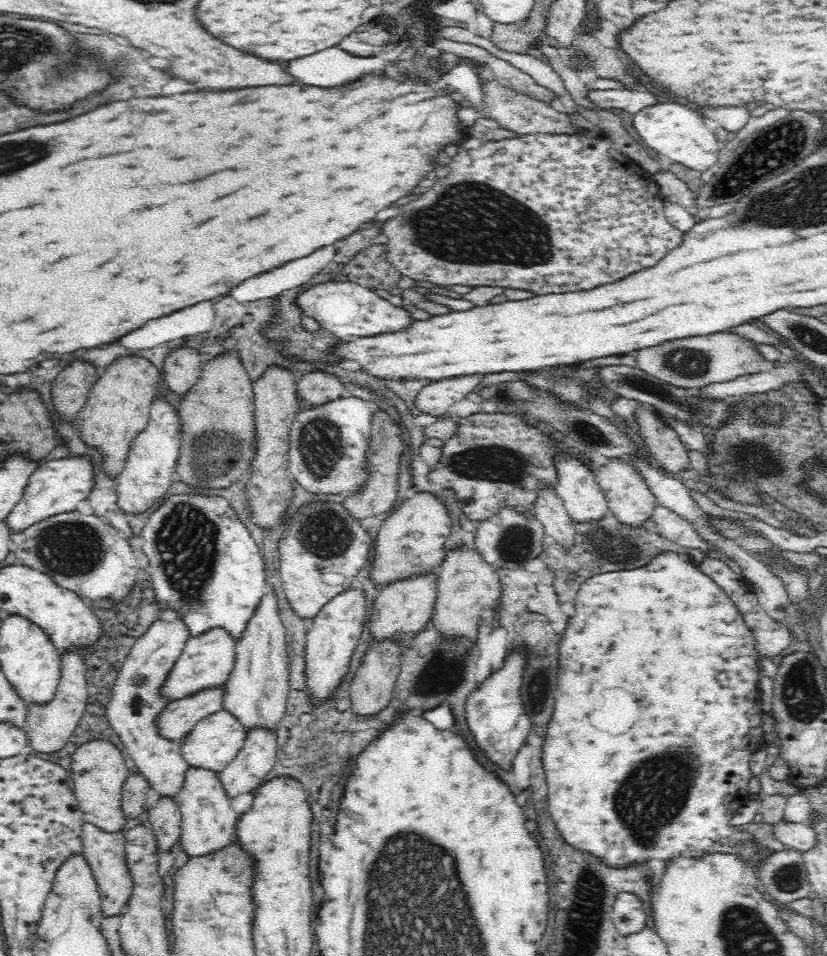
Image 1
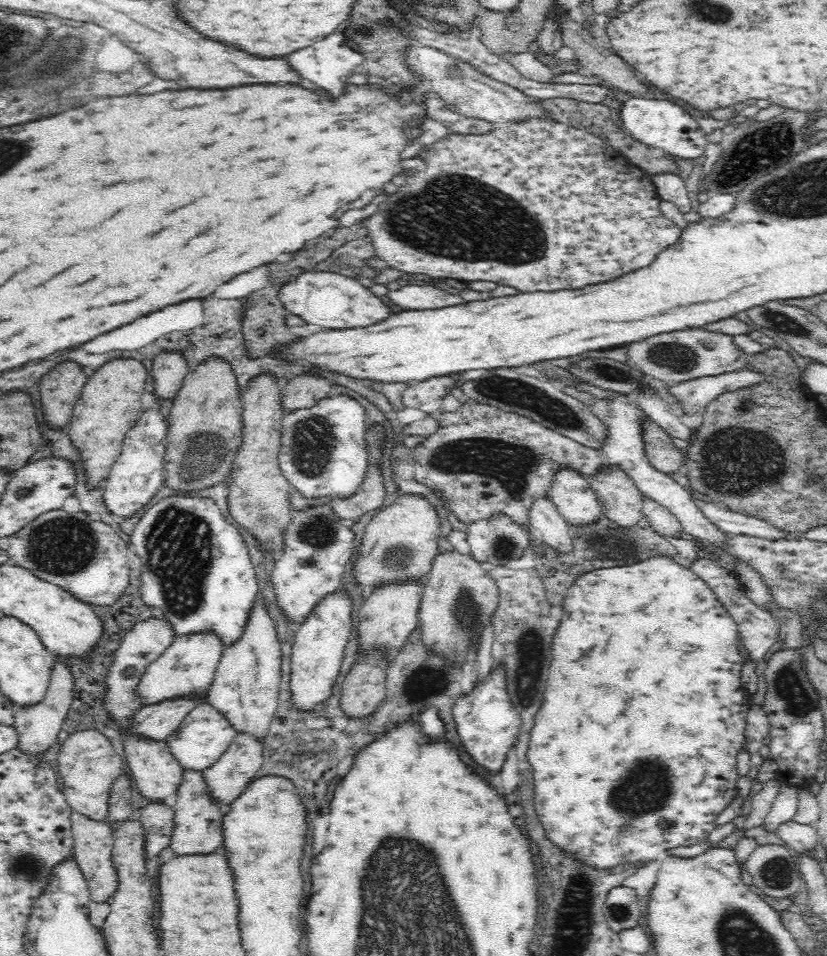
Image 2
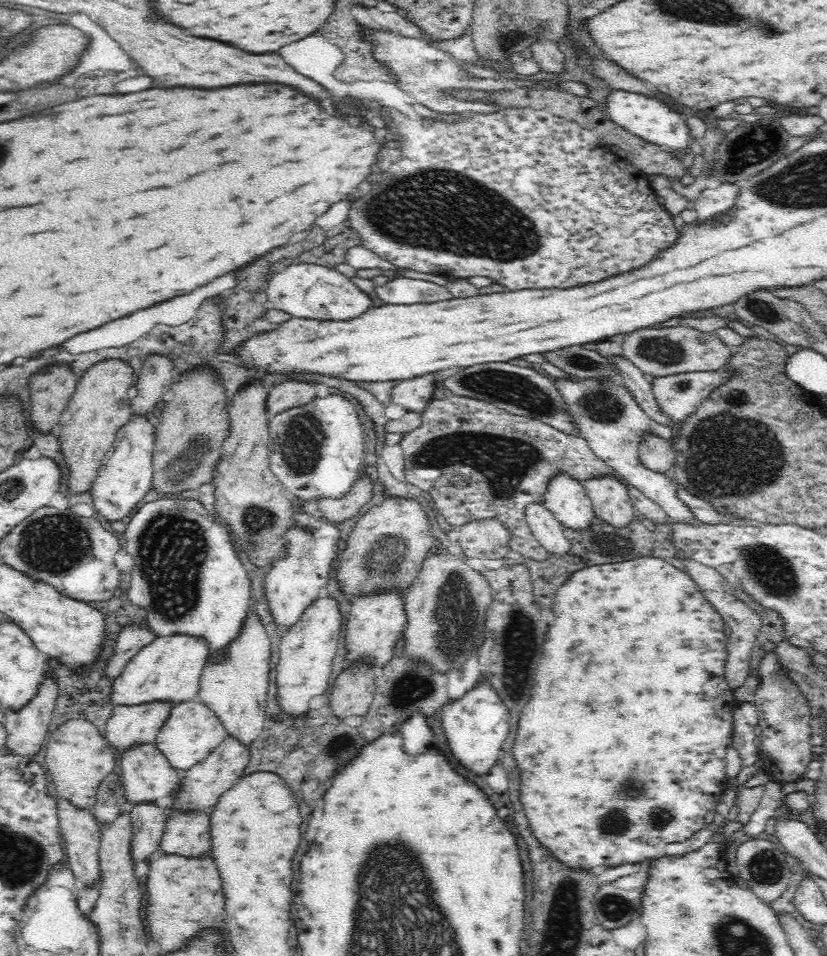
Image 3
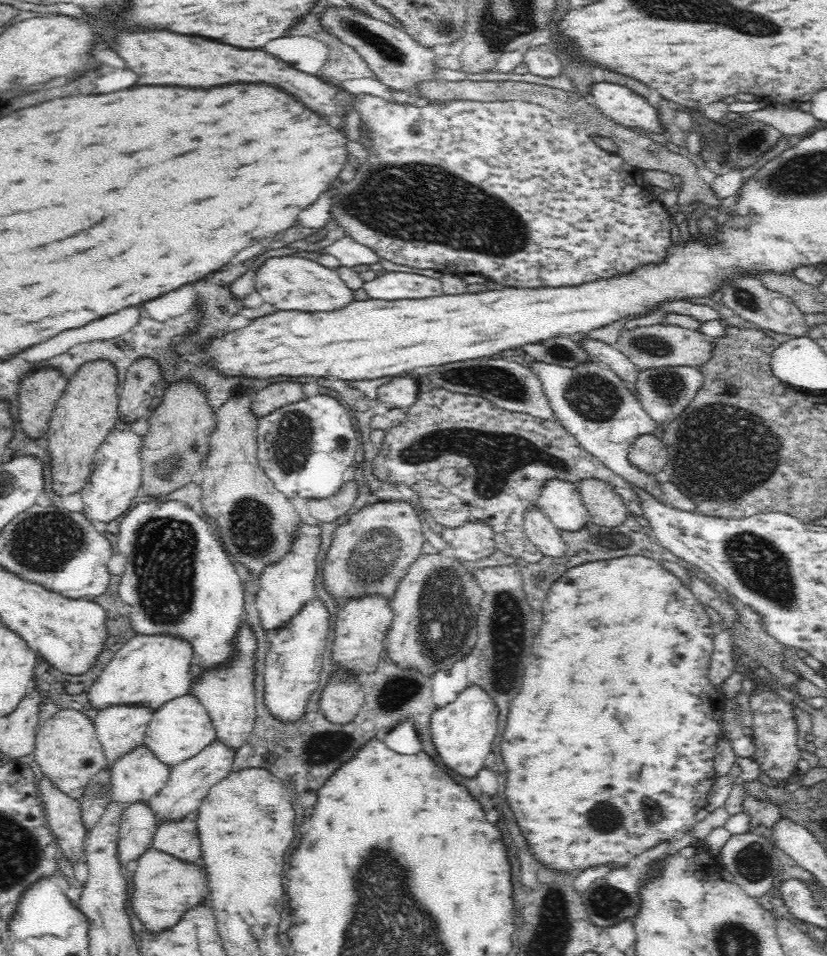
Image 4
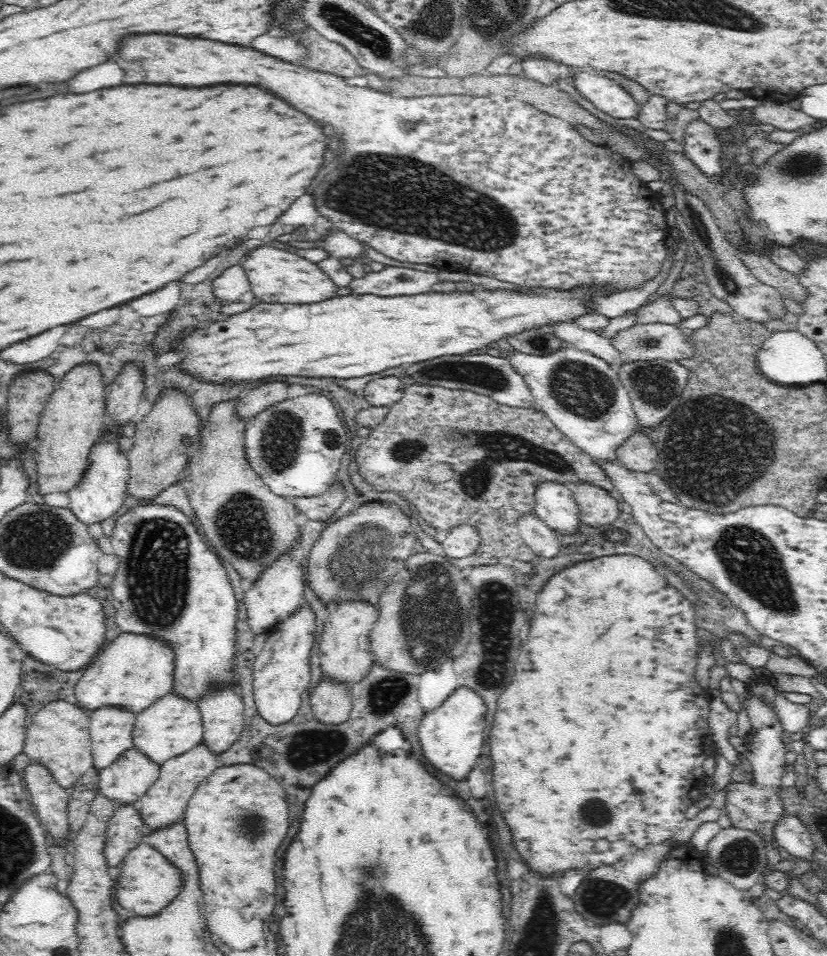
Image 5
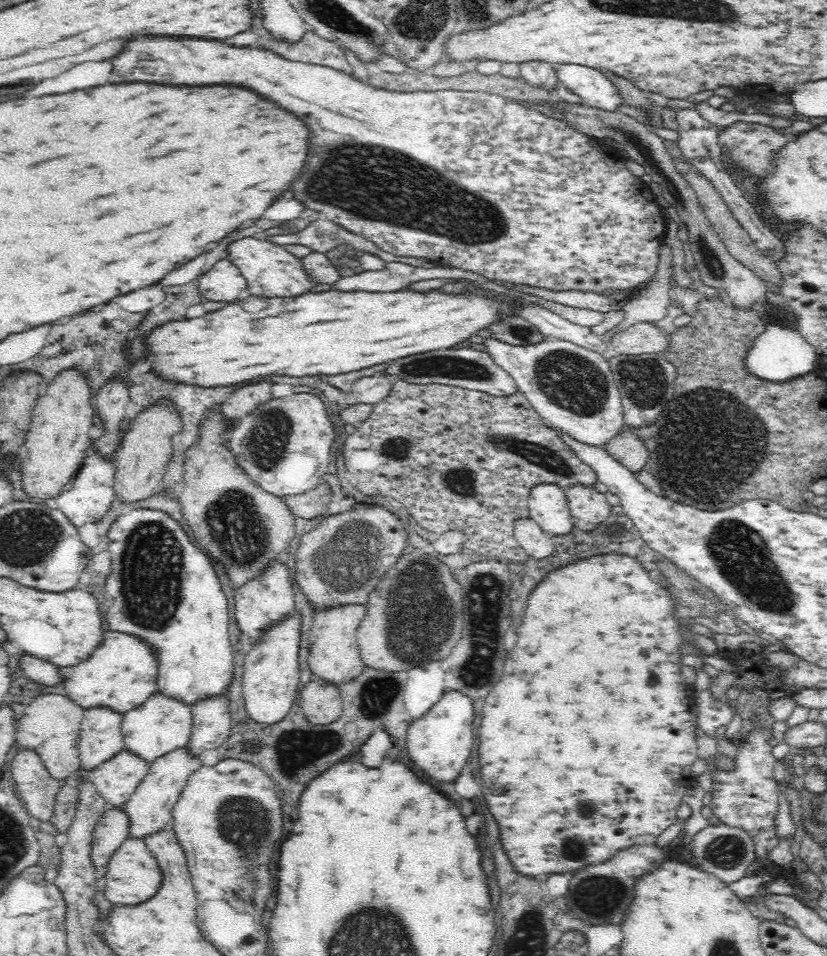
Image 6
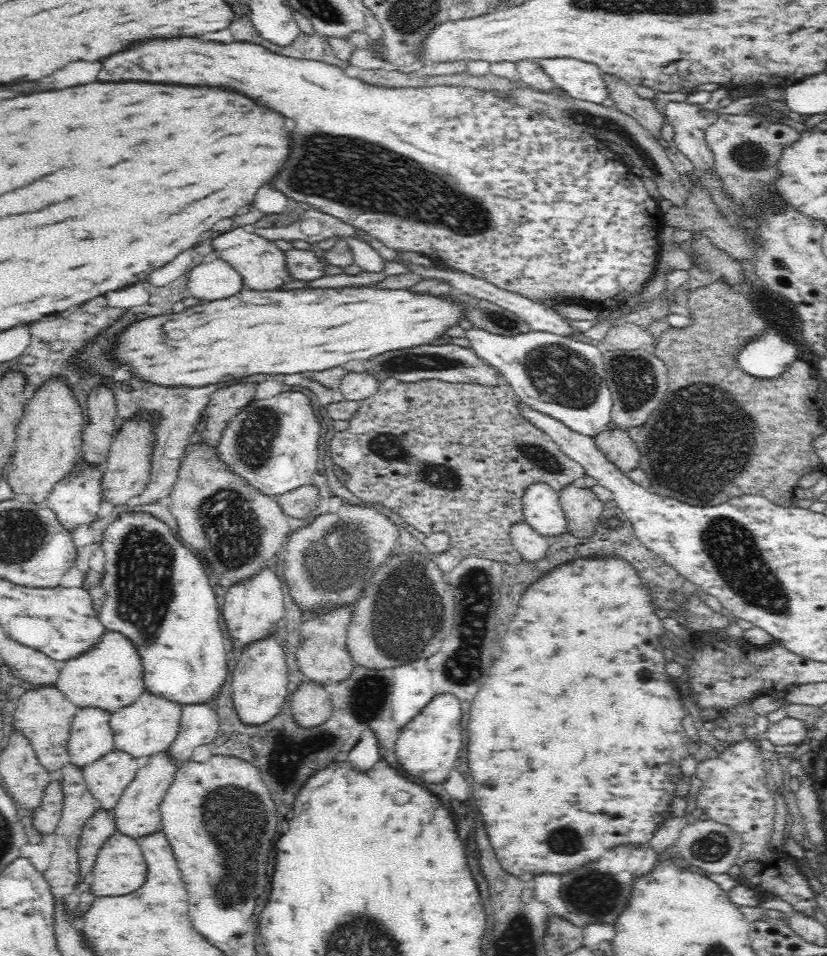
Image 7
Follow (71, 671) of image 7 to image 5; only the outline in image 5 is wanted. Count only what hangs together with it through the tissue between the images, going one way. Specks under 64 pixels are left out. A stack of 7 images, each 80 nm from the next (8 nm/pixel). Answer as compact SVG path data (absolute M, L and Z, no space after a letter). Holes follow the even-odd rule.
M118 634L112 642L104 646L100 654L96 653L85 667L82 667L82 674L78 682L71 688L76 700L90 711L100 707L117 707L128 712L136 712L147 707L154 699L171 693L171 668L173 667L173 654L171 650L150 637L136 634Z

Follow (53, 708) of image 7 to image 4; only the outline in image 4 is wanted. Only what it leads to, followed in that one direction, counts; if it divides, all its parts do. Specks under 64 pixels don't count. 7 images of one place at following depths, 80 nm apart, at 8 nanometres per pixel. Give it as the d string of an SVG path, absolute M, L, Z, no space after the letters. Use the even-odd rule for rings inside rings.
M60 708L39 722L30 757L38 772L48 776L58 789L75 799L80 796L83 786L98 772L107 772L93 723L74 708Z

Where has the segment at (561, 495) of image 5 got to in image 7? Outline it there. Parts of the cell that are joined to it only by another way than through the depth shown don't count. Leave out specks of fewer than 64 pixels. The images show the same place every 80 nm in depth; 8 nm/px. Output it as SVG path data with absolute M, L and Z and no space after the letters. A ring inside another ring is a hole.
M544 483L530 484L522 494L522 522L544 537L566 532L568 522L558 493Z

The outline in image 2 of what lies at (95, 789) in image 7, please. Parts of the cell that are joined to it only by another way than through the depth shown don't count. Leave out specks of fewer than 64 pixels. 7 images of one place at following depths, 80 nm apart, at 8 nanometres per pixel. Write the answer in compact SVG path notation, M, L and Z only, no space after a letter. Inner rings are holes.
M122 734L122 738L131 788L136 788L142 798L153 801L163 801L167 796L174 794L182 781L184 770L168 752L164 741L154 741L129 734Z

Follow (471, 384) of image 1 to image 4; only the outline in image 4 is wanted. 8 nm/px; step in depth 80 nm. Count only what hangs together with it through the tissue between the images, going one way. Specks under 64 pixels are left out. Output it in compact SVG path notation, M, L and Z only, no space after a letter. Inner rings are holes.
M415 373L407 376L392 376L385 384L376 388L376 400L386 406L402 409L410 406L418 390L418 378Z

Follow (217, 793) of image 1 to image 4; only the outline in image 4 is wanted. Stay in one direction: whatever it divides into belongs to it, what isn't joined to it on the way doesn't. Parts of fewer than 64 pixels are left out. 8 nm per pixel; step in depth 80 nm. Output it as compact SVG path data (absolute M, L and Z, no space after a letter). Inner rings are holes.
M193 815L158 824L152 835L151 846L186 864L199 864L199 842Z

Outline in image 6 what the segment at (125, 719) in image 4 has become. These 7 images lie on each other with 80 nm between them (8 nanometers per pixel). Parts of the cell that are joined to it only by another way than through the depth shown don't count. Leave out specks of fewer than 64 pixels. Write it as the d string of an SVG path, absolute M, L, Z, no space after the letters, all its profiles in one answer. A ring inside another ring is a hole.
M104 707L83 709L75 744L80 769L90 770L124 750L120 719L121 713Z

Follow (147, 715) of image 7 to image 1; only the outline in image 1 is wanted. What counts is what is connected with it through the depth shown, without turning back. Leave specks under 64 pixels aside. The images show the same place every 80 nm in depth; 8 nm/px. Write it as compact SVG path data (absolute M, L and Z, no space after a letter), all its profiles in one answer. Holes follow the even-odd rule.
M212 711L200 717L193 724L193 727L180 739L178 750L179 754L186 762L187 766L193 768L204 768L214 771L220 770L242 746L248 728L243 728L237 720L226 711Z

